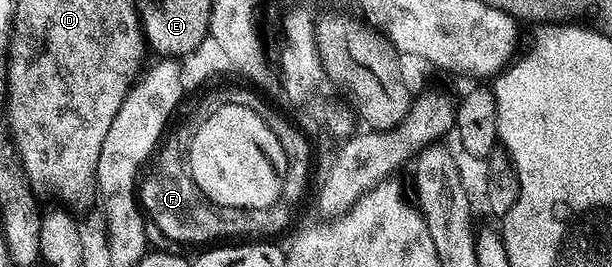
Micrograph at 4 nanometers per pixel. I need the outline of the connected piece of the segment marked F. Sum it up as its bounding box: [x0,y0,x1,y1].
[140,139,291,245]

